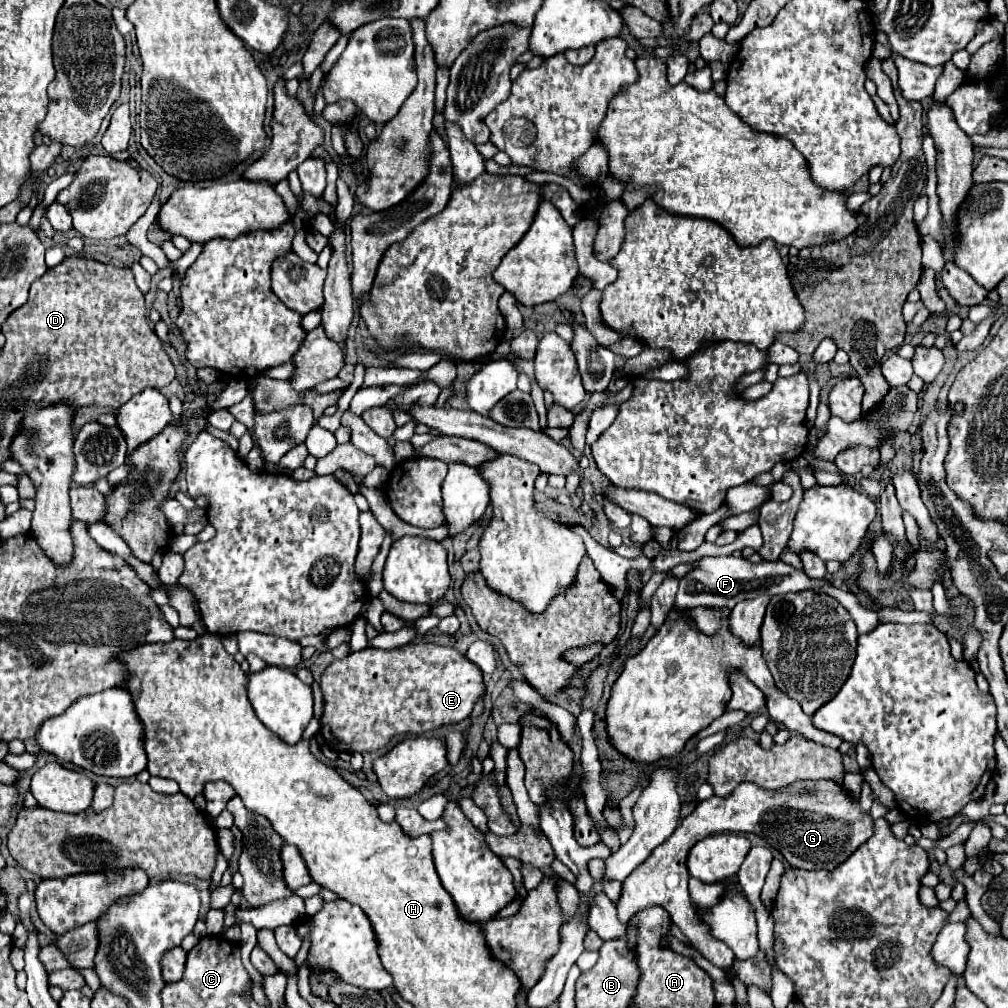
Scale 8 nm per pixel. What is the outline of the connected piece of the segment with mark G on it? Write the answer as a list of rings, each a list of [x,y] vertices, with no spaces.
[[[797,781],[779,791],[767,791],[755,783],[741,783],[725,799],[711,799],[713,787],[701,783],[697,787],[699,805],[681,821],[677,831],[657,847],[651,857],[623,881],[623,893],[617,903],[617,913],[623,923],[627,923],[639,909],[661,905],[667,909],[671,921],[683,931],[687,941],[701,951],[713,965],[727,969],[735,955],[723,943],[709,935],[709,927],[701,923],[695,907],[689,903],[687,891],[687,853],[691,847],[713,833],[755,833],[769,841],[791,867],[821,871],[835,869],[841,865],[859,845],[863,845],[873,835],[873,819],[869,813],[863,813],[859,803],[855,803],[843,787],[833,781]]]

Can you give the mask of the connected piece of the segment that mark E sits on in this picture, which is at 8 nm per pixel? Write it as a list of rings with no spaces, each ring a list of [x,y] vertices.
[[[407,643],[391,651],[365,647],[357,653],[349,653],[345,659],[333,661],[323,671],[319,685],[325,699],[321,735],[337,753],[377,751],[395,735],[435,735],[445,727],[465,721],[479,697],[485,693],[485,681],[475,663],[453,647],[433,643]]]

